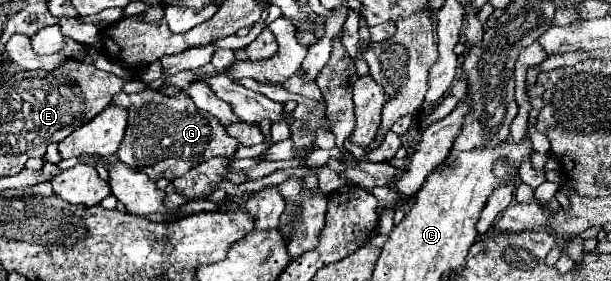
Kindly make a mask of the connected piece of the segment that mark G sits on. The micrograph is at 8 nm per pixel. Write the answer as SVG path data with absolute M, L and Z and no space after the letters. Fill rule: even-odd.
M146 88L138 94L120 92L116 98L112 98L112 104L128 110L126 134L116 152L118 160L134 170L144 172L154 182L158 178L180 178L192 166L214 156L232 158L240 146L240 142L228 136L224 126L220 126L212 114L196 110L196 104L192 98L188 98L188 94L184 94L184 90L176 92L174 96L166 96L162 90L152 88Z

